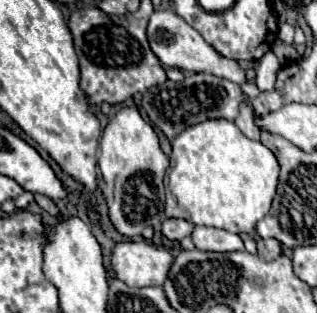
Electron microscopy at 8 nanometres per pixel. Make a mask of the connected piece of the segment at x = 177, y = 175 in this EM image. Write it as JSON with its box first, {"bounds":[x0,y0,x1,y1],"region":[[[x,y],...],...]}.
{"bounds":[164,118,279,234],"region":[[[211,118],[185,128],[173,138],[173,152],[164,178],[167,218],[185,218],[195,226],[213,226],[233,234],[249,234],[269,212],[279,178],[275,154],[249,140],[225,118]]]}

